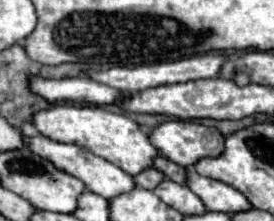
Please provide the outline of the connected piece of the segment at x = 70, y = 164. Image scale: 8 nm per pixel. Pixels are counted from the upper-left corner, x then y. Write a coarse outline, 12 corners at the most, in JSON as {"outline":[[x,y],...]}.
{"outline":[[27,137],[27,147],[105,199],[135,179],[79,145]]}

